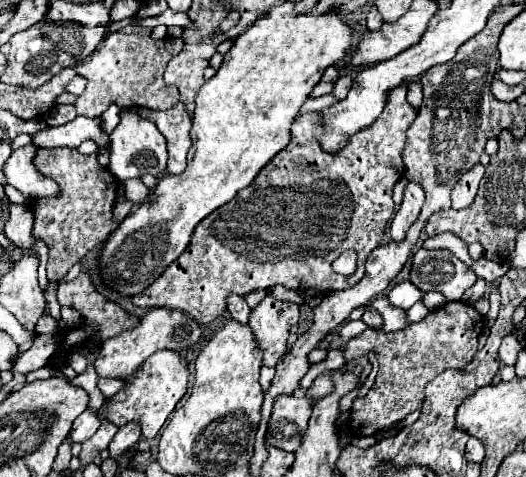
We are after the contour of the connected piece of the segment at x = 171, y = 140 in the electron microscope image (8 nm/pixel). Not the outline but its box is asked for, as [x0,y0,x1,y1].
[139,102,191,176]

